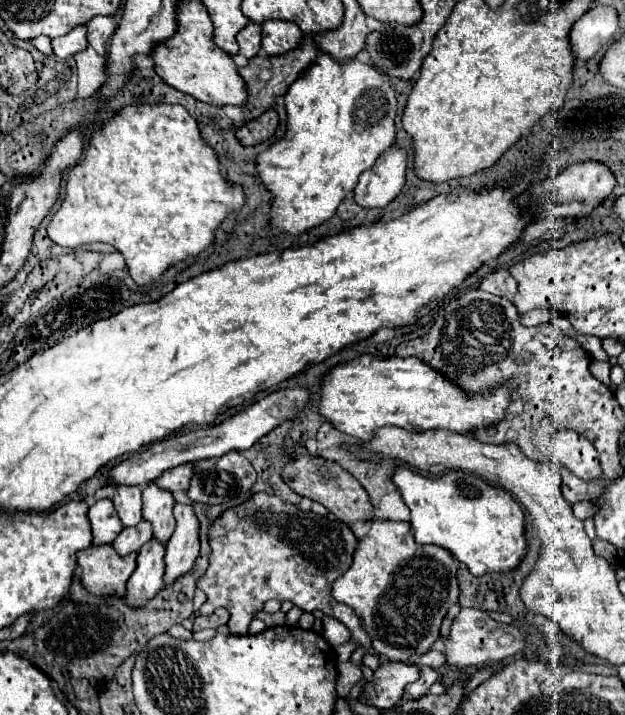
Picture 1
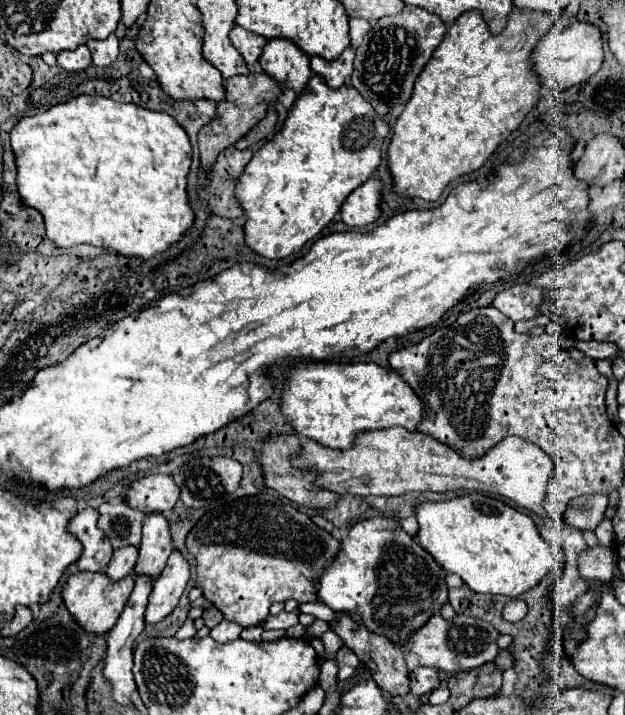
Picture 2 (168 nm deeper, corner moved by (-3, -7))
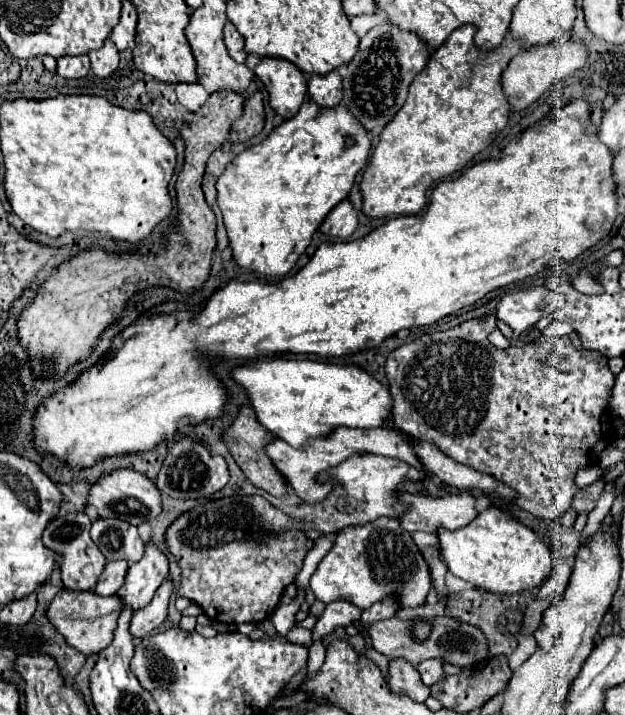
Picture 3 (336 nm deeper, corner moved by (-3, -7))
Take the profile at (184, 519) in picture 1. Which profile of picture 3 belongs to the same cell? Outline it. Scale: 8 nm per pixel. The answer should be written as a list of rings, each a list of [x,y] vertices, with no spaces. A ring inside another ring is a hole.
[[[165,579],[163,585],[159,587],[159,591],[155,593],[155,597],[151,599],[151,603],[133,613],[129,631],[135,639],[143,639],[145,635],[149,635],[153,629],[157,629],[165,621],[171,591],[173,591],[173,583],[169,579]]]

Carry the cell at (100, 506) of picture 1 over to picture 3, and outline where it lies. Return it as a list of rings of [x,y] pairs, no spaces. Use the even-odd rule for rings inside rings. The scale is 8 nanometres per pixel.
[[[69,513],[69,515],[55,517],[43,531],[45,547],[61,555],[61,579],[65,589],[71,589],[71,591],[93,589],[105,567],[105,557],[89,537],[89,529],[91,529],[91,519],[85,513]]]

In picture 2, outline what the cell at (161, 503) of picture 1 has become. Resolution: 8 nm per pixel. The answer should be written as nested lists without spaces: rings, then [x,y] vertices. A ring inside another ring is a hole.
[[[153,511],[143,521],[143,541],[139,545],[139,561],[135,565],[137,575],[157,577],[173,551],[169,523],[163,513]]]

